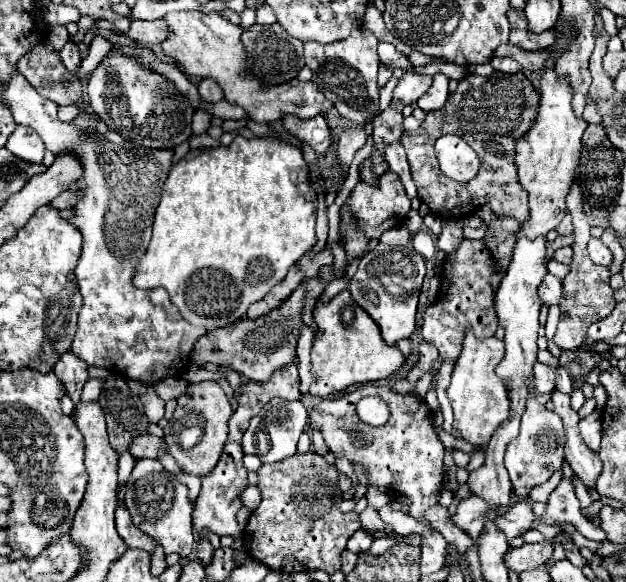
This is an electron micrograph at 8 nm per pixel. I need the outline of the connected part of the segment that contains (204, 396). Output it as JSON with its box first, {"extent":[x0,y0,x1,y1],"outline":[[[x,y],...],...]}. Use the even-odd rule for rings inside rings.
{"extent":[164,381,232,477],"outline":[[[210,381],[210,383],[190,383],[186,393],[182,397],[178,397],[178,407],[174,411],[174,417],[170,421],[170,425],[166,427],[166,435],[164,441],[168,443],[170,455],[176,459],[176,463],[190,475],[198,475],[204,477],[208,475],[208,471],[212,471],[212,467],[216,467],[220,453],[224,449],[226,443],[226,435],[228,435],[228,419],[232,415],[232,407],[230,401],[226,397],[226,393],[222,391],[220,383]],[[176,425],[184,425],[184,427],[194,427],[200,425],[204,429],[204,435],[198,443],[194,443],[192,447],[184,447],[182,441],[178,439],[182,435],[182,431],[176,431]]]}

